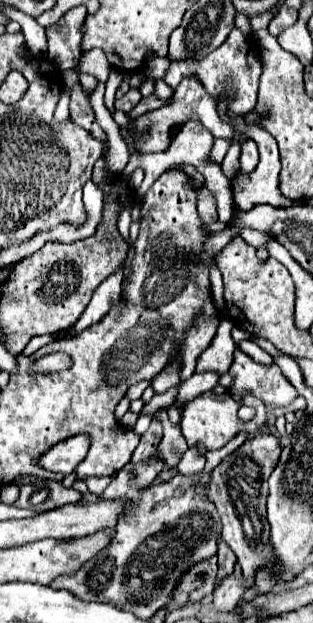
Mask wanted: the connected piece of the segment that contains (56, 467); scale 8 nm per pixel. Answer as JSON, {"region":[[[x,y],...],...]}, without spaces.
{"region":[[[79,434],[56,444],[50,451],[38,457],[36,465],[52,473],[72,473],[76,465],[85,458],[90,446],[87,435]]]}

